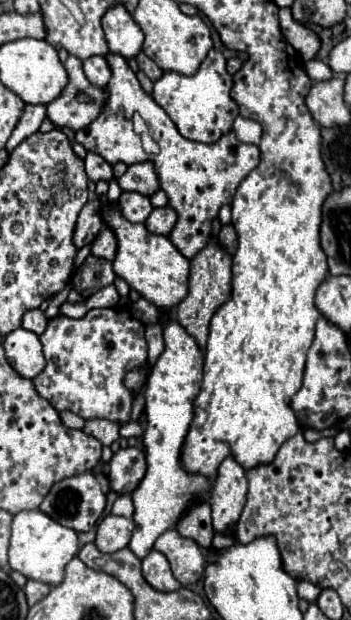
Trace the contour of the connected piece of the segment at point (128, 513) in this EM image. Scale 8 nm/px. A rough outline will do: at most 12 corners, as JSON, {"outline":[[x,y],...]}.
{"outline":[[118,496],[112,514],[132,518],[134,504],[130,496]]}

